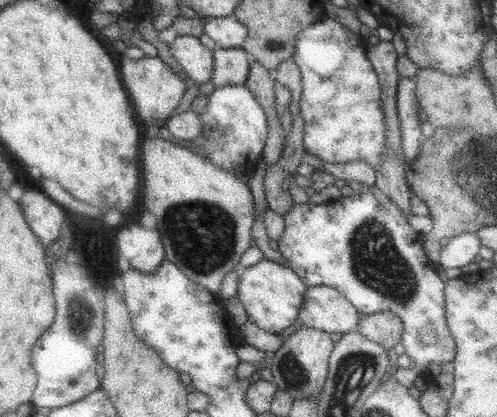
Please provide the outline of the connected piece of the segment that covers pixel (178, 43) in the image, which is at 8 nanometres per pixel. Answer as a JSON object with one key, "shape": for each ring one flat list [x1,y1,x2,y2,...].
{"shape":[[178,35,170,45,170,52,184,72,196,83,207,83,212,79,213,50,200,43,198,37]]}

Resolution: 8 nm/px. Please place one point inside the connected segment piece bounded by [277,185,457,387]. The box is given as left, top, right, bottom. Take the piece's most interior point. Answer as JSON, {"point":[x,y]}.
{"point":[360,245]}

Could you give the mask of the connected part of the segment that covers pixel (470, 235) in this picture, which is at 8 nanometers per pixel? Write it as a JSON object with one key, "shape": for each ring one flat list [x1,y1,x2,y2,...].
{"shape":[[466,231,442,247,439,264,444,269,462,268,477,258,481,246,478,233]]}

